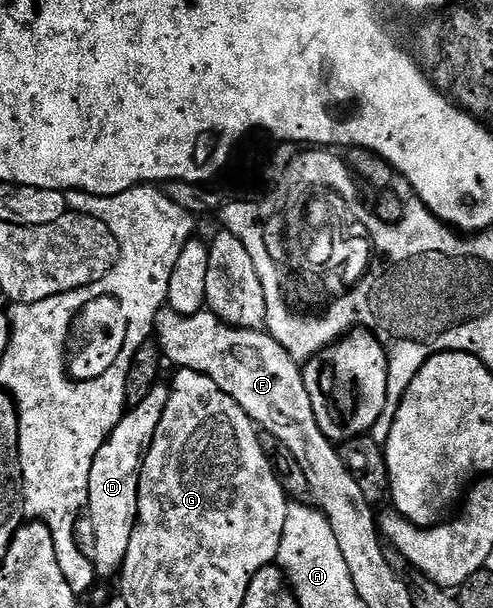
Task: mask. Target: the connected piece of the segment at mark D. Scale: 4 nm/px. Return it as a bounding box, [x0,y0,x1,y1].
[85,385,170,580]

